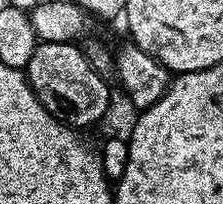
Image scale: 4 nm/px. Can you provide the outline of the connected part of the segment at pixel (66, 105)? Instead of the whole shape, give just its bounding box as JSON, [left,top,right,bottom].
[26,43,110,130]

